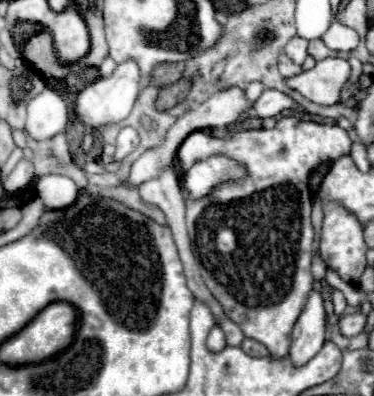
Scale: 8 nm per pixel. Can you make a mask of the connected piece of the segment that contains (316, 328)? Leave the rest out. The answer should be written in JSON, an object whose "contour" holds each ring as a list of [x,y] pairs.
{"contour":[[[311,291],[307,305],[291,333],[289,359],[293,365],[305,365],[325,343],[325,307],[319,291]]]}

